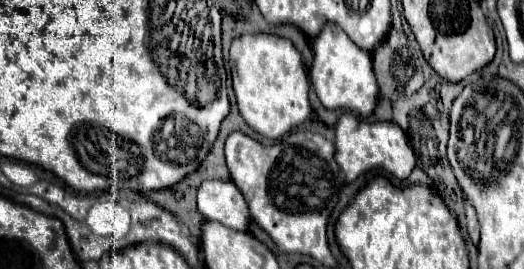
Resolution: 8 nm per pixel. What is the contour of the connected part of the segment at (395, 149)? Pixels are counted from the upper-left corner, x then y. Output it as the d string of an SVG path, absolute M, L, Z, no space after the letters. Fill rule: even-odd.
M343 114L335 128L335 146L337 146L335 160L337 160L339 168L343 170L347 182L353 182L357 176L365 174L373 168L385 168L395 178L405 180L415 166L415 154L407 142L407 136L393 122L369 124L369 122L359 120L355 114Z

